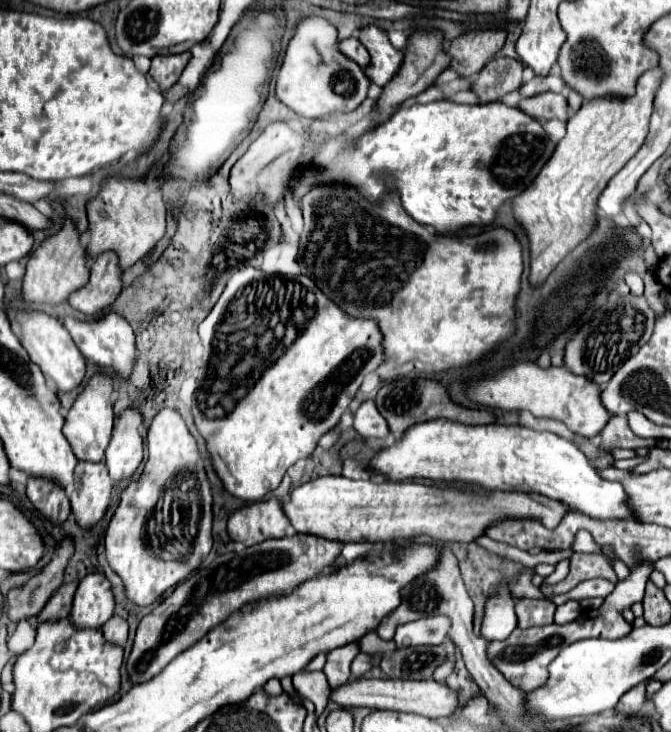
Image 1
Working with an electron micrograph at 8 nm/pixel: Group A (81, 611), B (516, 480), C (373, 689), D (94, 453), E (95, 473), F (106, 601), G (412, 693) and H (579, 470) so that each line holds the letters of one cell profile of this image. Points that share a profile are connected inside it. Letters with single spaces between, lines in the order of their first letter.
A F
B H
C G
D
E

